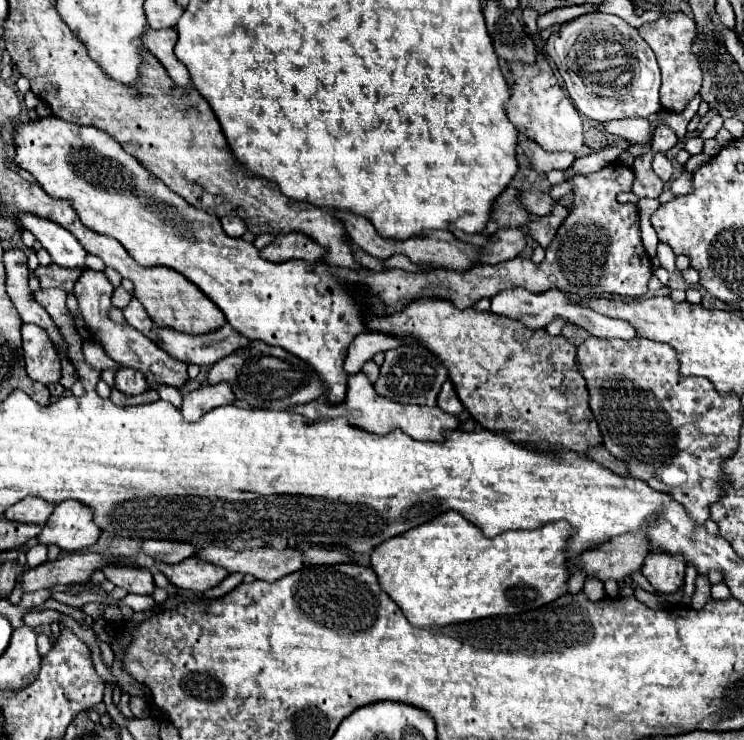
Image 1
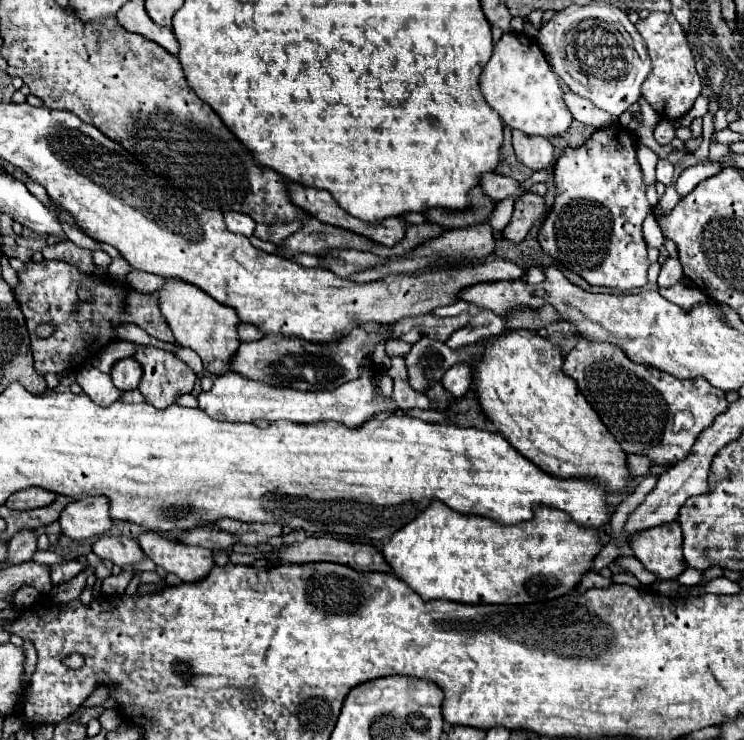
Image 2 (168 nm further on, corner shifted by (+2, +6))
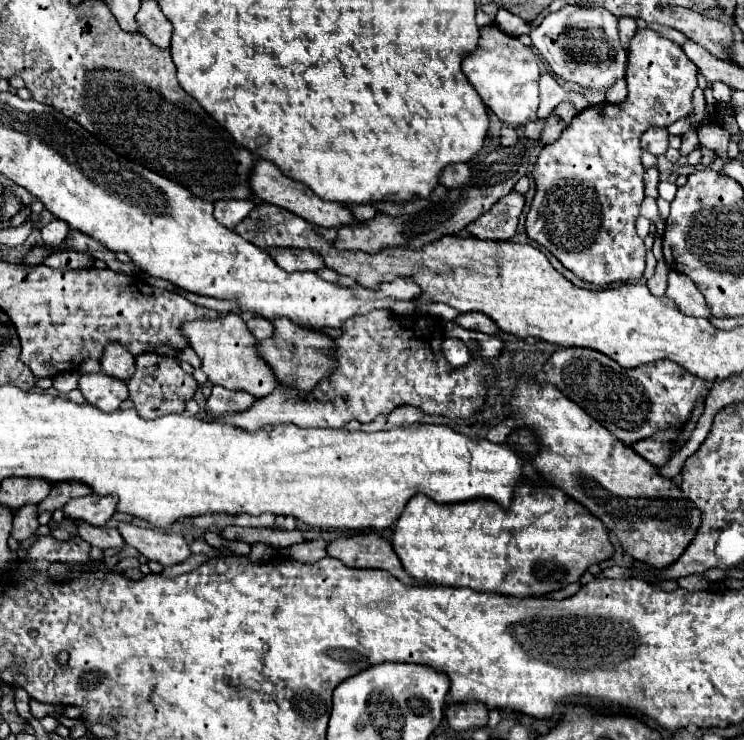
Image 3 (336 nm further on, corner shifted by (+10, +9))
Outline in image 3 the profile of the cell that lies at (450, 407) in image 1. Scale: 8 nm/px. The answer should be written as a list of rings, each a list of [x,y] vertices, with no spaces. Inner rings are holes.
[[[445,338],[441,342],[441,350],[451,368],[461,368],[469,362],[469,350],[465,346],[461,346],[459,338]]]

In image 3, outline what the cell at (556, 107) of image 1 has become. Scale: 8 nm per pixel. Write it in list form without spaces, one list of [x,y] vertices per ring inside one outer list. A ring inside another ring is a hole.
[[[495,24],[481,28],[479,46],[473,56],[467,56],[461,64],[463,74],[473,84],[473,88],[483,98],[485,106],[489,106],[497,118],[513,128],[525,126],[527,122],[537,120],[539,108],[539,62],[533,54],[533,48],[521,44],[519,38],[507,36]]]

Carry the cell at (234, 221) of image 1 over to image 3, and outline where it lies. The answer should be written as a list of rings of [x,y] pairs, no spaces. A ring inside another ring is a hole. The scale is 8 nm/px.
[[[219,200],[215,202],[215,218],[225,228],[235,228],[255,208],[251,200]]]

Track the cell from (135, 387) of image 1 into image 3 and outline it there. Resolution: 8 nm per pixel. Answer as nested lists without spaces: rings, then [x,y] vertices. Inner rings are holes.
[[[107,346],[101,358],[101,368],[107,376],[129,382],[129,378],[135,374],[135,356],[123,346]]]

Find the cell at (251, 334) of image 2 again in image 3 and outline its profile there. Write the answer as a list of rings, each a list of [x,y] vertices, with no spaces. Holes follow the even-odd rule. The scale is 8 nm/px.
[[[249,316],[245,318],[247,320],[247,328],[249,332],[257,338],[257,340],[265,340],[269,338],[269,334],[273,334],[273,324],[265,318],[255,318],[255,316]]]

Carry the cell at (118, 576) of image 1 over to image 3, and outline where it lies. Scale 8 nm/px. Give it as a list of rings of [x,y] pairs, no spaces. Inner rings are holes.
[[[79,522],[79,536],[89,542],[91,546],[97,546],[101,550],[109,548],[123,548],[123,536],[117,528],[97,528],[97,526],[85,526]]]

